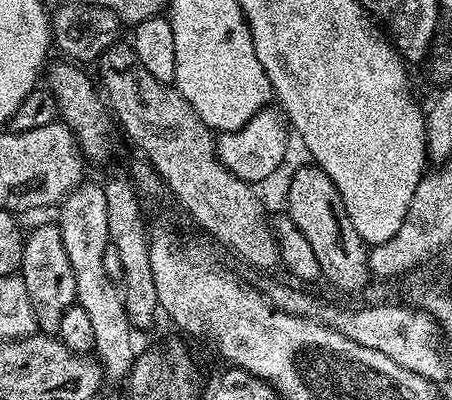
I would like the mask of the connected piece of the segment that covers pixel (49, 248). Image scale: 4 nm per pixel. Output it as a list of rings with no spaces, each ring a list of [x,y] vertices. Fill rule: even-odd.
[[[56,223],[41,224],[33,233],[24,237],[21,246],[21,267],[19,275],[23,278],[23,286],[27,286],[27,295],[31,297],[31,306],[35,310],[37,327],[42,333],[59,333],[59,322],[63,322],[63,314],[71,305],[77,303],[74,271],[71,270],[70,259],[67,258],[67,252],[63,246],[63,234]]]

